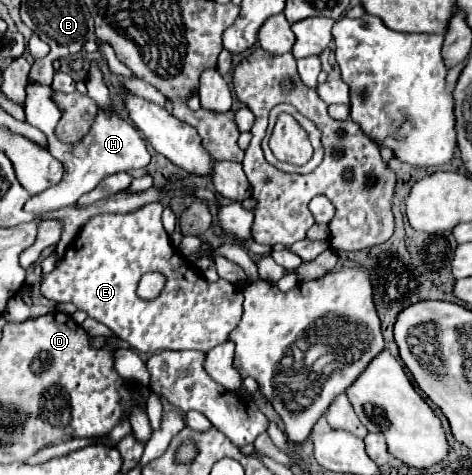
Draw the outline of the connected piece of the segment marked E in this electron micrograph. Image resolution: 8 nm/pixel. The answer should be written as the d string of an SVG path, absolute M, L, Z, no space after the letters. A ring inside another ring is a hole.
M153 203L139 211L133 211L131 215L99 215L95 219L89 219L65 251L65 255L57 261L55 269L41 277L41 295L53 303L73 303L79 311L85 311L91 319L113 329L117 337L121 337L141 353L187 349L209 351L211 347L225 343L229 333L237 327L241 319L243 293L235 285L231 287L231 283L225 279L207 281L195 265L179 257L167 231L161 225L161 211L163 205ZM149 271L159 271L167 277L163 291L151 301L137 295L139 279Z

